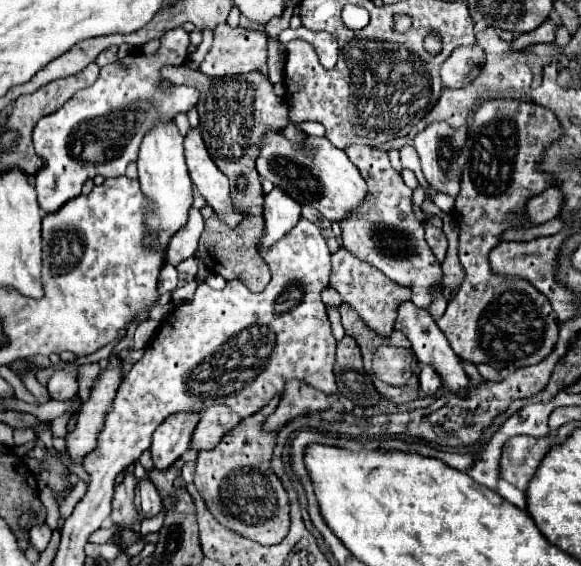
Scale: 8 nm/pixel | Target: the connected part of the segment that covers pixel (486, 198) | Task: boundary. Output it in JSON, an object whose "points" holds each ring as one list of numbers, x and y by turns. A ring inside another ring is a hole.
{"points":[[516,99,484,101,482,105,478,105,474,119,468,127,468,139,462,149,468,163,462,171,462,191,456,197,456,219,460,225,458,257,466,275,456,295,448,301,446,313,438,319,438,327,450,341,450,347,458,349,458,357,472,365,490,363,498,371,508,367,528,367,546,359,556,347,558,323,546,295,532,287,532,283,526,283,526,279,504,277,494,273,488,263,492,247,496,247,502,241,502,235,508,229,526,229,524,209,528,199,558,183,556,177,546,175,540,169,540,159,544,151,556,139,560,139,560,121,552,115,552,111,548,111,546,107,538,107,536,103]]}

